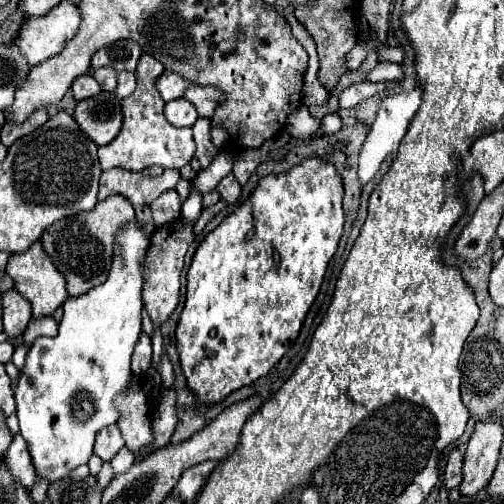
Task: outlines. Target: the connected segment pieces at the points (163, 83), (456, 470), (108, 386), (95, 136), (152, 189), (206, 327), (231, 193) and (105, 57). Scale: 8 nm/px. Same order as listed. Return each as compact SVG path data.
M165 71L157 81L155 81L155 89L157 93L161 95L161 99L167 103L167 101L173 101L177 97L183 95L183 91L189 87L191 83L183 77L175 77L175 73L169 73Z
M453 449L449 459L447 459L445 473L443 473L443 487L447 491L459 487L459 483L461 483L461 467L463 467L463 455L457 449Z
M137 221L117 233L117 247L109 277L105 283L93 287L85 295L67 297L63 303L63 319L59 323L57 337L37 337L27 353L25 365L19 369L13 395L17 401L17 417L21 435L29 447L35 473L47 481L65 479L75 467L89 461L93 455L93 441L99 429L113 425L119 417L113 397L119 395L131 377L131 353L141 333L141 269L139 261L149 247L149 239L139 229Z
M99 93L83 99L75 107L75 121L97 145L109 145L123 127L121 99L115 93Z
M119 167L107 169L101 173L99 181L99 201L103 201L109 195L123 195L127 197L135 207L151 203L161 193L175 189L181 175L175 169L165 169L161 175L151 177L145 173L133 173Z
M309 157L281 175L263 177L251 197L197 247L187 271L187 299L175 335L187 385L201 403L223 401L231 391L267 375L295 342L343 235L341 201L343 183L335 167Z
M229 173L229 175L225 175L225 177L219 181L219 185L215 187L215 191L221 193L221 199L223 199L225 203L235 203L235 201L239 199L239 195L241 195L241 185L239 185L239 181L235 179L235 175Z
M117 41L91 57L91 69L113 67L115 71L135 71L141 53L143 51L135 41Z

